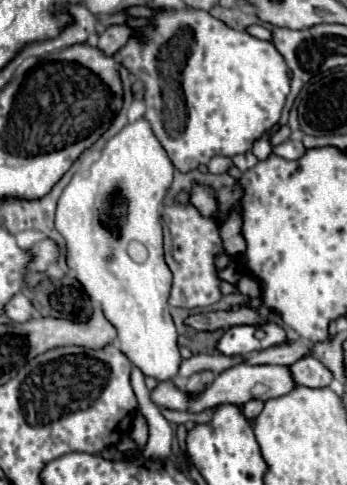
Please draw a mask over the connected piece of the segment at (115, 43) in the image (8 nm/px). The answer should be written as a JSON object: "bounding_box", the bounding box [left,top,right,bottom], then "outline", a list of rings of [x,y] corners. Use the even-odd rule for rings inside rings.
{"bounding_box":[98,26,134,56],"outline":[[[108,26],[98,40],[98,48],[106,54],[106,56],[114,56],[124,44],[126,40],[134,34],[132,28],[128,26]]]}

